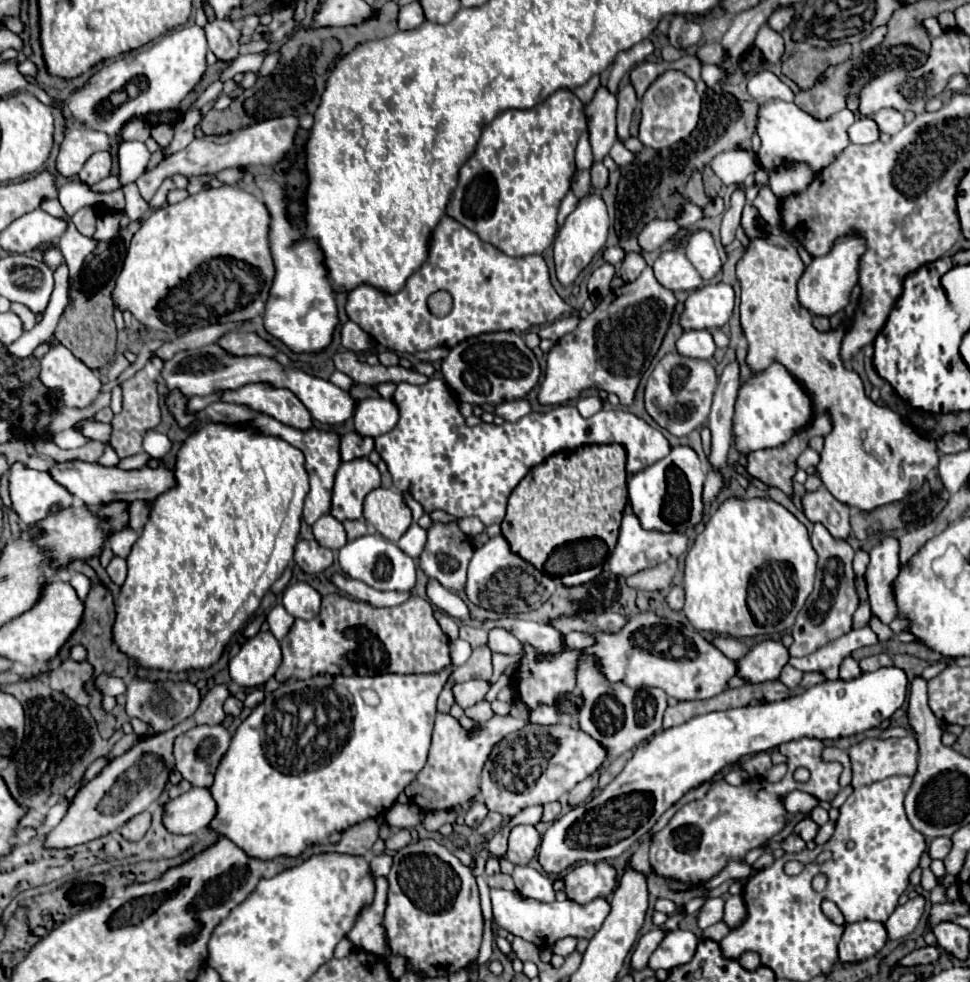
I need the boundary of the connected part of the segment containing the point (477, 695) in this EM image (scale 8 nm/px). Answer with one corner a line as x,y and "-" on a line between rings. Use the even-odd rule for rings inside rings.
471,680
465,684
457,684
457,688
455,688
455,700
463,710
481,702
485,698
485,694
487,694
487,682
485,680

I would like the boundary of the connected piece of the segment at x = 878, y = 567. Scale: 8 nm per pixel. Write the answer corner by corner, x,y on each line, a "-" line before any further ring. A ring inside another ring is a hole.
893,536
883,538
875,548
869,550
871,562
865,570
865,582
871,602
871,612
889,624
895,618
897,604
893,600
891,582
899,574
899,542

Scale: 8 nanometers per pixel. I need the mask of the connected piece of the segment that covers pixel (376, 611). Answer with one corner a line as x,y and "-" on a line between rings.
329,594
323,598
319,616
313,620
295,620
289,634
281,640
283,664
279,666
275,678
285,682
289,678
305,680
317,674
347,674
347,676
377,676
377,674
435,674
451,664
449,638
441,632
437,620
433,618
431,604
419,596
411,596
393,608
375,608
367,602
353,602
339,594

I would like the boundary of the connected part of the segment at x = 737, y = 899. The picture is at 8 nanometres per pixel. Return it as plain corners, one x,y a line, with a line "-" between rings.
729,896
725,900
725,918
723,918
723,922
729,928
737,928
739,924
743,924
745,914
747,914
747,908
745,908
745,902
743,902
741,896

